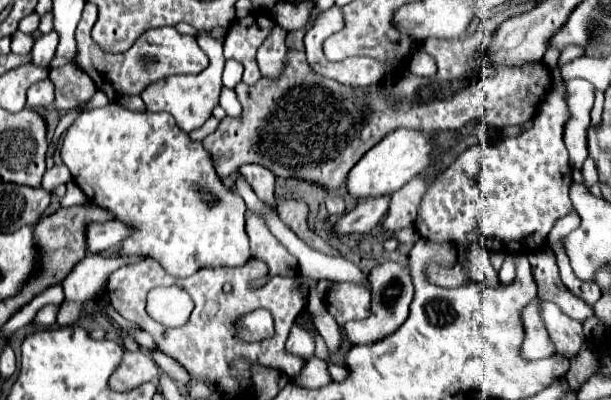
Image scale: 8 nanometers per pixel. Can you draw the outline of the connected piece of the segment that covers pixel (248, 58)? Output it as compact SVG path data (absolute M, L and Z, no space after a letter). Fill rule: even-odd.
M238 21L238 29L240 31L226 33L224 57L240 61L244 65L244 83L254 85L260 79L260 71L256 67L256 49L266 37L260 37L260 29L242 29L242 21Z

